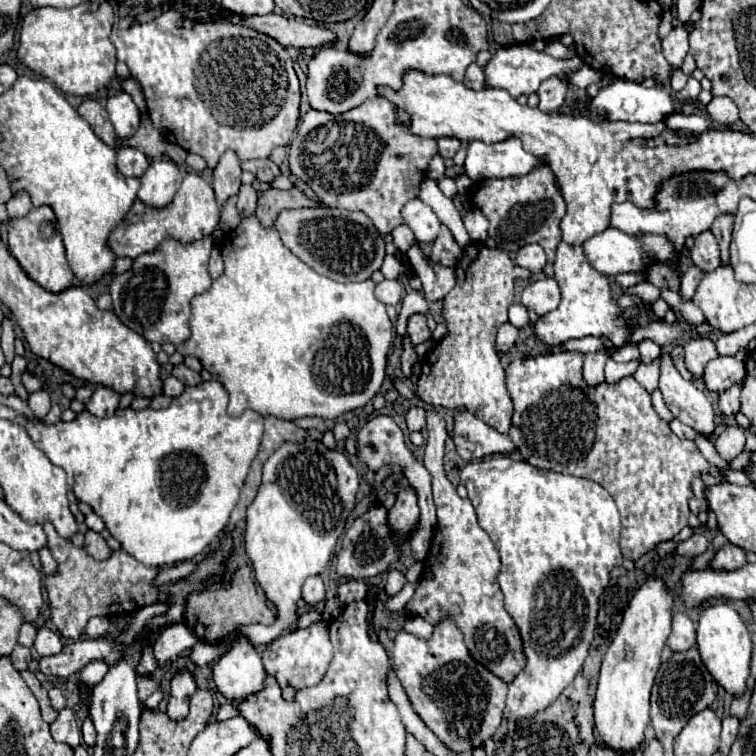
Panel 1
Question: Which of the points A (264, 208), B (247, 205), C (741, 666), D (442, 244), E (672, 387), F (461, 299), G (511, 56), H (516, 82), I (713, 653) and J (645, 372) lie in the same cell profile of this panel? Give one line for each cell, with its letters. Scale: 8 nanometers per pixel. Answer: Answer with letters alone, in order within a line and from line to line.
A
B
C I
D
E
F
G H
J

